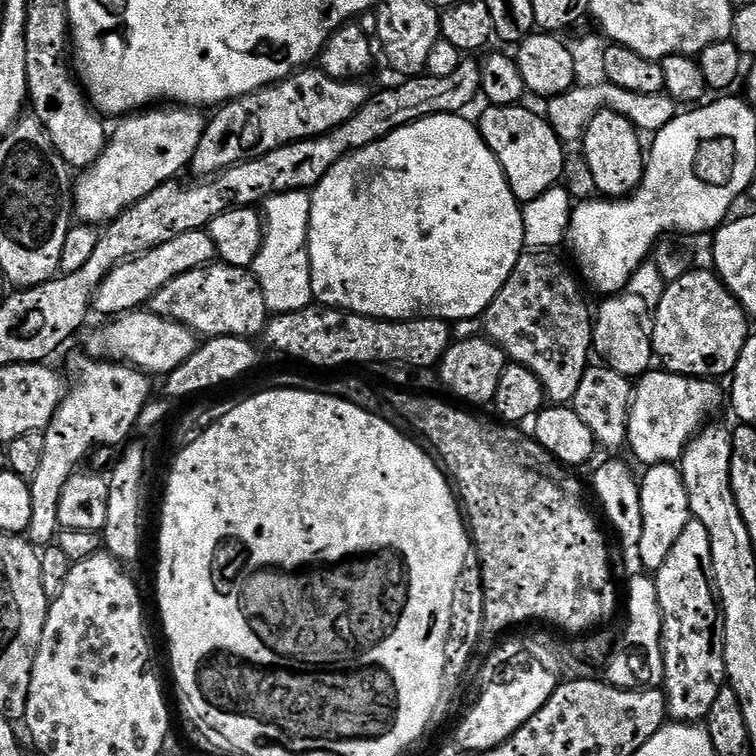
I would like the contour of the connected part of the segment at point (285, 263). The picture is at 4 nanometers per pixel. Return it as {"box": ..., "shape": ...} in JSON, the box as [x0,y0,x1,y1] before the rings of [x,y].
{"box":[250,192,313,313],"shape":[[[278,192],[262,205],[264,241],[250,271],[262,286],[262,298],[266,298],[269,313],[300,312],[313,307],[308,253],[311,205],[312,198],[308,192]]]}

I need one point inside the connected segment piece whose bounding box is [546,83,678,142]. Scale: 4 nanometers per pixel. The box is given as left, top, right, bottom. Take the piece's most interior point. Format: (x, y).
(569, 113)

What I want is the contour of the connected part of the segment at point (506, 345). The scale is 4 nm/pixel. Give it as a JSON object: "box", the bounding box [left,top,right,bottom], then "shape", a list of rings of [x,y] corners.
{"box":[482,251,594,406],"shape":[[[525,251],[524,255],[518,258],[510,278],[506,278],[506,286],[498,290],[498,294],[490,302],[482,317],[483,335],[493,340],[511,363],[526,366],[526,370],[534,373],[544,388],[545,397],[556,406],[568,406],[573,403],[583,375],[590,367],[588,355],[592,356],[594,352],[592,343],[594,312],[592,308],[588,309],[588,300],[584,297],[585,289],[577,273],[569,265],[568,268],[551,251]]]}

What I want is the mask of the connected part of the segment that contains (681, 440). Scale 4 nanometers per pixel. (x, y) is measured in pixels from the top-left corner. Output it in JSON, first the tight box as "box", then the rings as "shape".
{"box":[626,370,720,466],"shape":[[[649,370],[640,376],[639,379],[635,381],[634,391],[632,393],[632,404],[629,406],[628,414],[628,433],[627,433],[627,443],[626,448],[633,452],[638,459],[641,460],[641,465],[651,466],[654,464],[676,464],[680,457],[683,456],[685,448],[688,447],[688,443],[692,440],[693,436],[700,431],[701,428],[705,427],[706,421],[704,420],[708,416],[708,411],[712,408],[712,403],[719,398],[720,392],[715,388],[713,381],[708,378],[693,378],[691,376],[679,376],[673,372],[667,370]]]}

